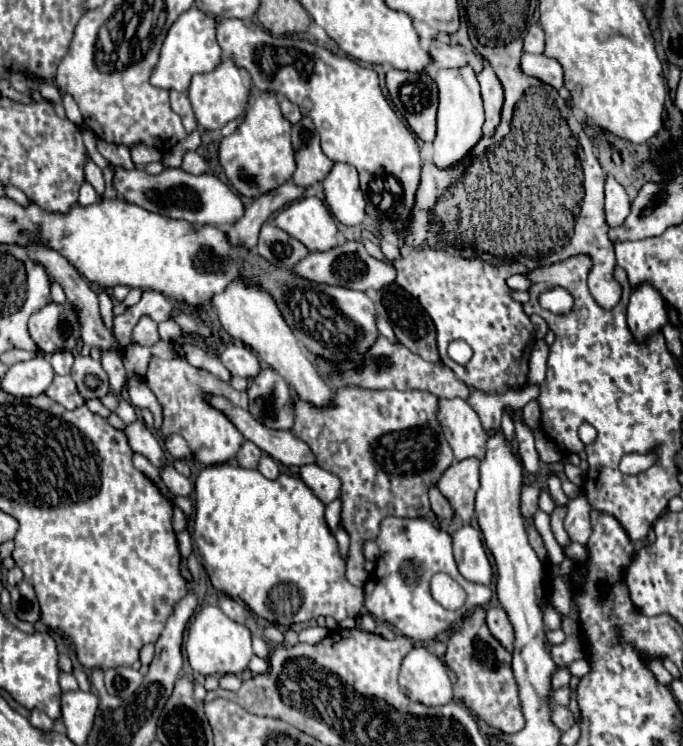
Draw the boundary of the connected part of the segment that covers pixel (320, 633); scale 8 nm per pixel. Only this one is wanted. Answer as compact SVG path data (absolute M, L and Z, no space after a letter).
M320 626L304 628L304 630L298 632L298 640L306 642L306 644L318 644L320 640L324 640L326 634L328 634L328 628L320 628Z

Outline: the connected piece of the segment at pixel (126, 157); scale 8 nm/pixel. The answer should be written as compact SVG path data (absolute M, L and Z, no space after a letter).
M98 140L96 146L98 146L98 152L100 152L110 164L120 166L120 168L134 168L132 158L130 158L130 150L128 150L126 146L108 144L106 140Z

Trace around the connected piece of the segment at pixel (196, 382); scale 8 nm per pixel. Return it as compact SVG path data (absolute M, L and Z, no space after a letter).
M152 356L148 364L148 372L144 376L144 384L154 392L154 396L158 398L158 404L162 406L162 416L164 416L162 428L160 428L162 436L170 436L174 432L184 436L190 444L194 458L206 466L222 464L236 456L238 448L244 442L244 436L228 420L228 416L212 408L202 396L202 392L238 392L228 382L222 382L208 370L194 368L192 364L186 362L186 358L162 360Z

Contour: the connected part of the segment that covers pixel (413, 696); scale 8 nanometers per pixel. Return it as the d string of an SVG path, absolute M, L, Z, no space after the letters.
M422 646L412 648L404 658L400 688L410 700L424 706L444 706L452 700L452 682L446 666Z

